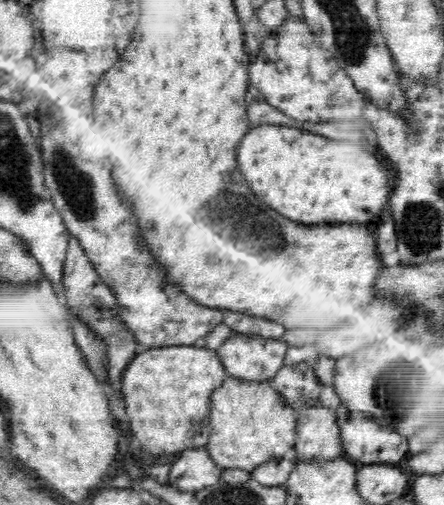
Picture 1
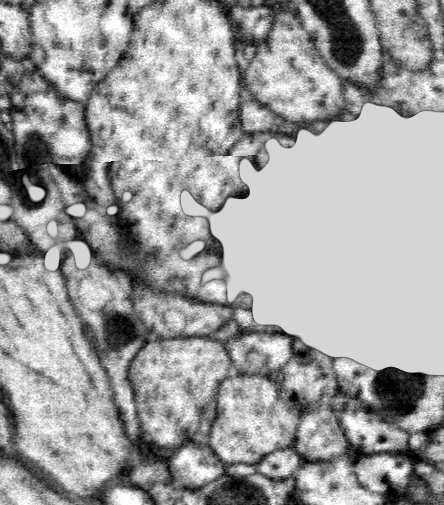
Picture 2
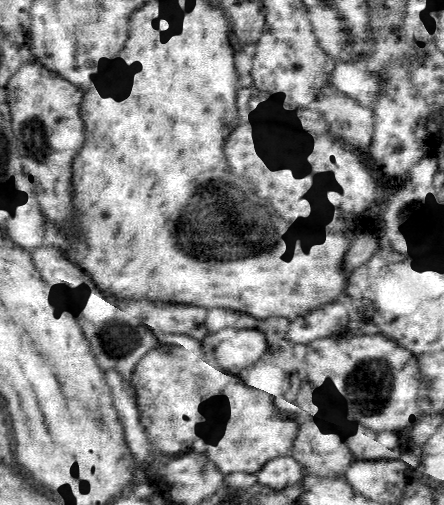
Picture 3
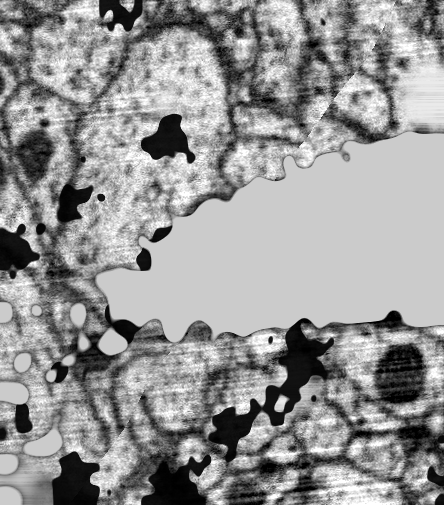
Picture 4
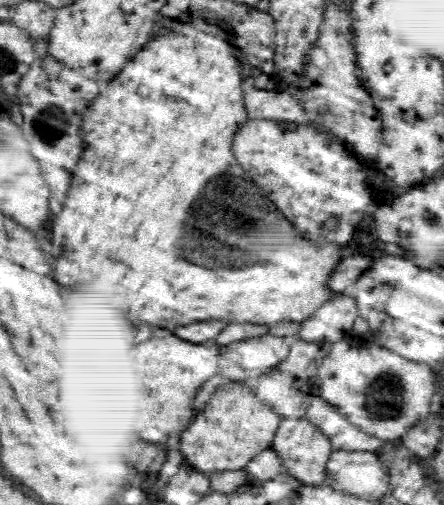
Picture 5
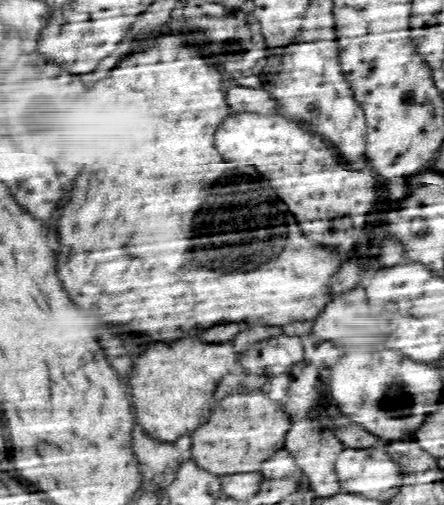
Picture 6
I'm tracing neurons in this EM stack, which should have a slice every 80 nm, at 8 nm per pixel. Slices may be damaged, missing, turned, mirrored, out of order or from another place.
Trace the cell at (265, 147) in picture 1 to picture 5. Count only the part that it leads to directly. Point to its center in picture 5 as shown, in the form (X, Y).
(323, 188)

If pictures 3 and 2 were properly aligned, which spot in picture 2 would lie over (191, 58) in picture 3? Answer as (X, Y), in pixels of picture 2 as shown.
(192, 66)

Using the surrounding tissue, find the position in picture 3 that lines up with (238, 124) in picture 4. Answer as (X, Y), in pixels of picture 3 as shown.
(239, 104)

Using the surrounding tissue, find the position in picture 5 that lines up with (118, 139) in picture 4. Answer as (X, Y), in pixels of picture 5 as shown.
(133, 121)

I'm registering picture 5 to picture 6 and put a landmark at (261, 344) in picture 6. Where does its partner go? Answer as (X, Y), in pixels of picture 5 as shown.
(247, 343)

